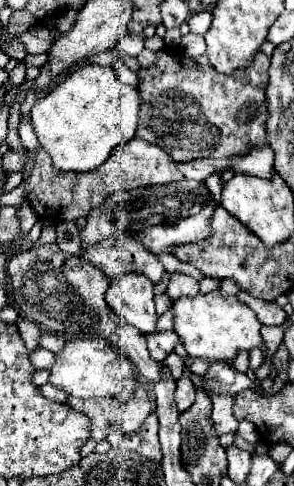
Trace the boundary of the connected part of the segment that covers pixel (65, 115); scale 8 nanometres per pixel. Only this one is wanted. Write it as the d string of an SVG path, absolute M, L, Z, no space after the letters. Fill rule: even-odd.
M82 65L48 95L40 97L30 115L40 147L52 157L56 171L92 171L110 153L134 137L138 127L138 91L118 79L112 67Z

